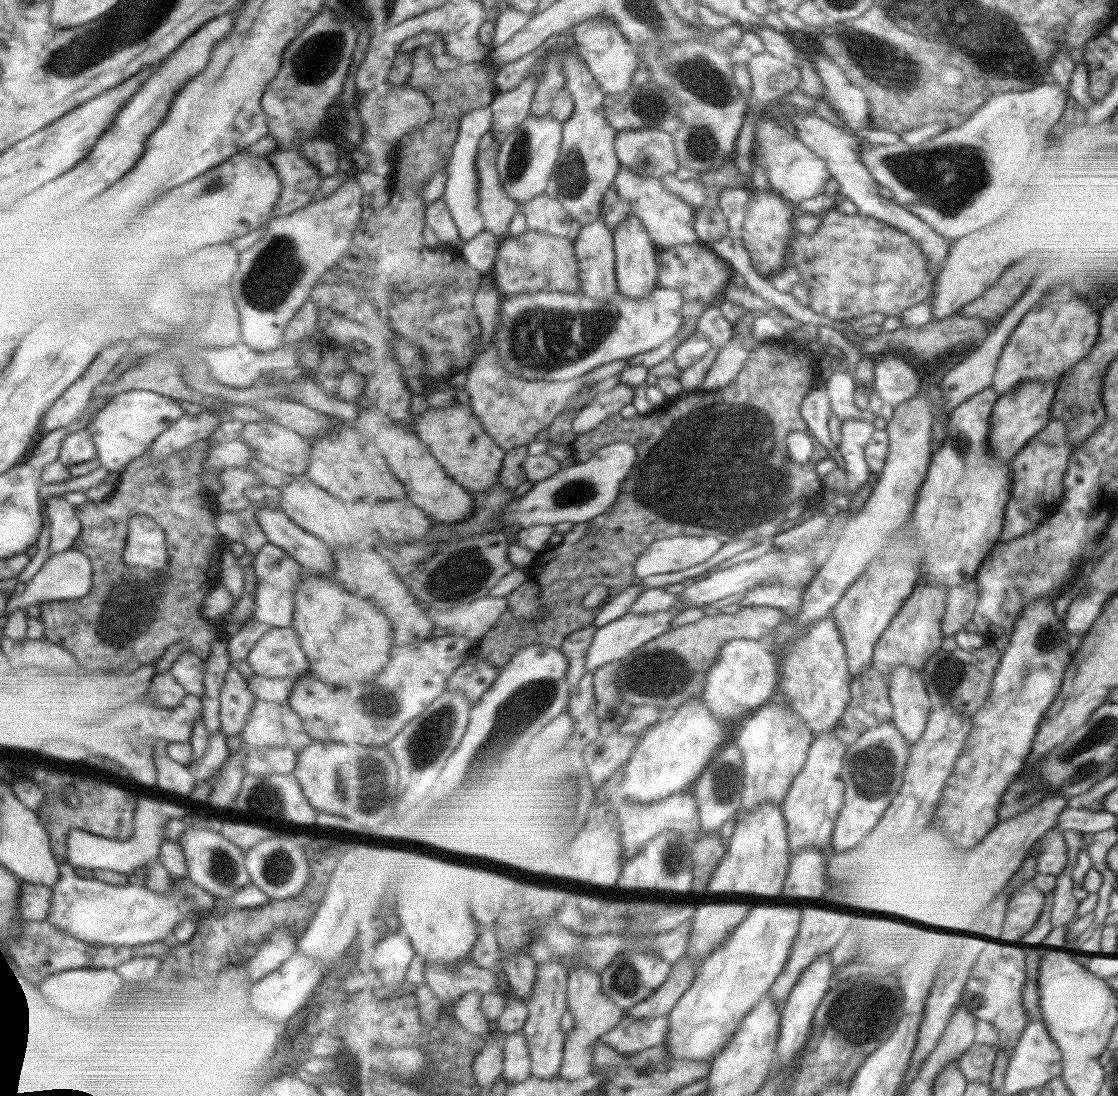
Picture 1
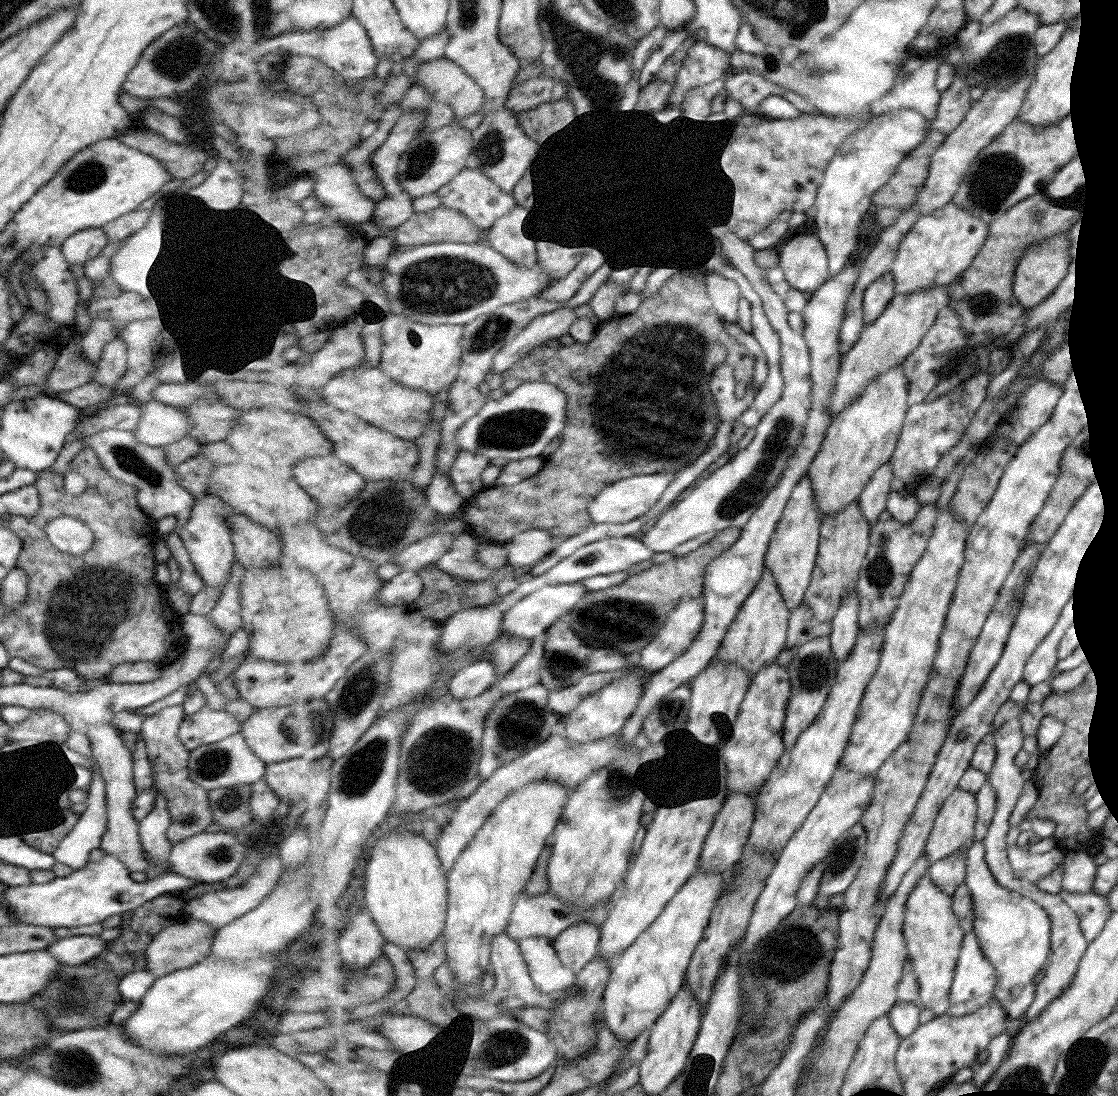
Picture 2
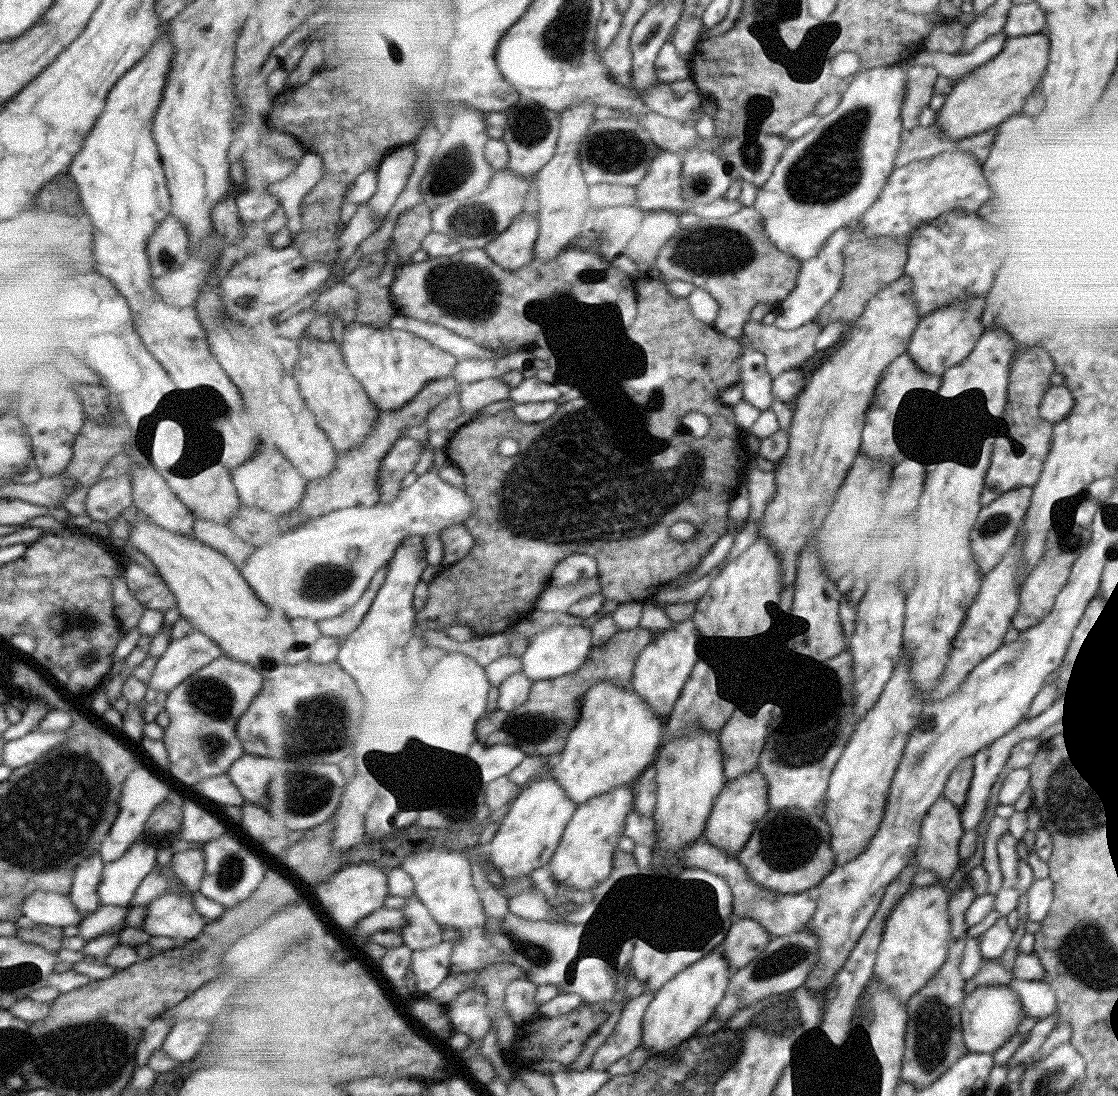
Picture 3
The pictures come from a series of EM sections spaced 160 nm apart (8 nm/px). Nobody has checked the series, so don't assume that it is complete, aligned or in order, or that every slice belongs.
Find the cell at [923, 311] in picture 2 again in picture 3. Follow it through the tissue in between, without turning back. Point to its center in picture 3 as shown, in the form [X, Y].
[945, 338]

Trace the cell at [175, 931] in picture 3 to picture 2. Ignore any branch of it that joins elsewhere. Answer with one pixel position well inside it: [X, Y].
[88, 711]

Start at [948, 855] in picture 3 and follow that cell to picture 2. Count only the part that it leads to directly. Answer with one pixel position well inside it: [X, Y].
[954, 832]

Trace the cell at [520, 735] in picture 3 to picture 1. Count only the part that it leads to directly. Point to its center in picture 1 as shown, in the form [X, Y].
[672, 667]

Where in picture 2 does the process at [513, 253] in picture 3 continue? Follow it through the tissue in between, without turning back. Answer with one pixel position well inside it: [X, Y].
[515, 234]

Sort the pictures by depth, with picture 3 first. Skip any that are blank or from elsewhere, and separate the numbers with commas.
3, 1, 2

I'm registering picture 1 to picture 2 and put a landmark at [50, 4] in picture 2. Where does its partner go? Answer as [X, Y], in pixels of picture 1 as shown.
[202, 10]

